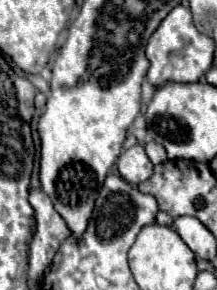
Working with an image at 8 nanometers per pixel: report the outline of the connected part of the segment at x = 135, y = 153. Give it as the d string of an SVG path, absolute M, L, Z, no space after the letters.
M140 144L124 150L120 154L120 158L118 158L118 172L132 186L136 186L136 184L144 182L146 178L150 178L152 168L154 166L152 166L152 162L146 156L144 146L140 146Z

